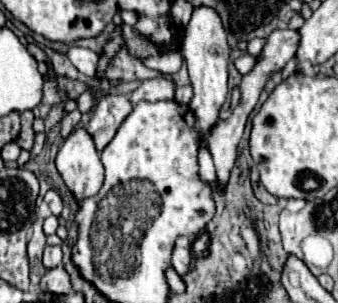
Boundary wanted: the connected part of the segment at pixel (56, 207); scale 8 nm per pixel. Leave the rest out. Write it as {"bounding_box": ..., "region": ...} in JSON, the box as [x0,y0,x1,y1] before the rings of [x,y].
{"bounding_box":[45,190,63,216],"region":[[[49,190],[49,192],[45,194],[45,202],[49,204],[49,208],[51,208],[51,212],[53,212],[55,216],[59,216],[59,214],[61,214],[63,202],[61,202],[61,196],[59,196],[55,190]]]}

